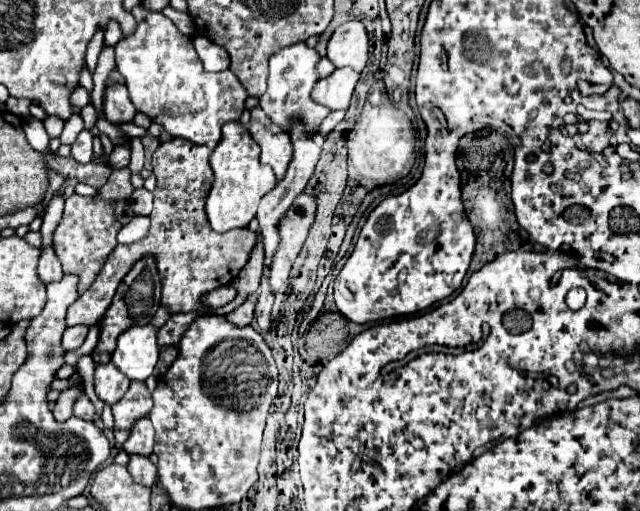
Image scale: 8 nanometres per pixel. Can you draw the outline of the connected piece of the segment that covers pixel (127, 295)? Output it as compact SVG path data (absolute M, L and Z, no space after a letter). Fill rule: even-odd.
M144 257L140 259L134 269L122 279L112 305L108 307L108 311L104 313L104 317L100 319L100 339L98 345L94 349L94 363L96 365L104 365L110 361L110 353L116 349L116 339L120 333L124 333L126 329L130 329L130 325L146 325L146 321L152 321L156 309L160 307L160 277L156 271L156 263L152 257Z

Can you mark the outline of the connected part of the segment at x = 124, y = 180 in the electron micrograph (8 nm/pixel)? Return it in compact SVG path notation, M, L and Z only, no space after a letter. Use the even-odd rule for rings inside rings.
M120 169L120 171L112 171L106 185L100 189L100 197L84 197L74 193L66 199L62 221L54 233L54 251L62 263L64 273L74 273L80 277L80 287L78 287L80 293L84 293L92 285L106 257L118 245L116 235L122 229L122 225L116 221L112 205L118 199L130 199L132 189L134 187L130 183L130 169Z

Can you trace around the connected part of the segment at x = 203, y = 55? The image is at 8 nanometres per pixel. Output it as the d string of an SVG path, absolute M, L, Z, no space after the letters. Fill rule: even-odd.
M194 37L192 43L194 43L194 49L206 71L218 73L218 71L226 71L230 67L230 57L228 57L226 49L222 49L220 45L212 43L206 37Z

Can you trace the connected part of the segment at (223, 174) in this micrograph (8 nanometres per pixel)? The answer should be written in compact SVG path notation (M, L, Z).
M232 121L224 125L222 141L212 151L210 165L214 173L214 182L206 201L206 213L212 229L216 233L226 233L230 229L248 227L248 223L256 217L260 199L266 193L270 193L270 189L276 185L276 177L268 165L260 163L258 143L250 137L250 131L242 123Z

